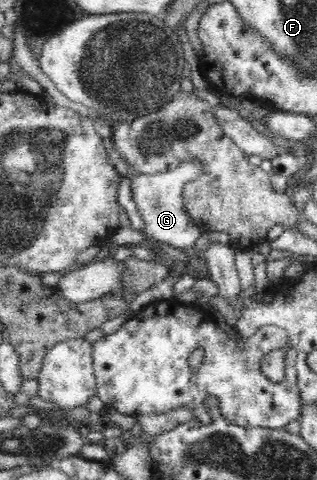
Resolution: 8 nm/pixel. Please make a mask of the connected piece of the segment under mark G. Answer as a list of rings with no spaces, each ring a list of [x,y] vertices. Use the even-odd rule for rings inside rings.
[[[187,161],[177,169],[161,173],[141,173],[131,170],[129,174],[131,197],[137,213],[143,221],[145,233],[152,239],[171,245],[175,248],[186,250],[193,247],[200,233],[200,228],[183,204],[183,189],[188,181],[200,176],[202,166],[198,161]]]

